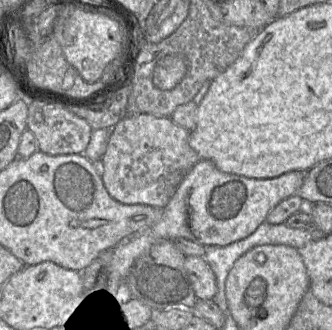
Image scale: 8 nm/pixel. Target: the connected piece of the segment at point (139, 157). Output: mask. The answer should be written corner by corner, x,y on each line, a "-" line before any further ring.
137,114
121,119
110,130
107,148
100,162
94,163
109,195
126,205
143,204
160,209
166,207
184,177
201,160
189,144
189,135
187,129
174,123
170,117

